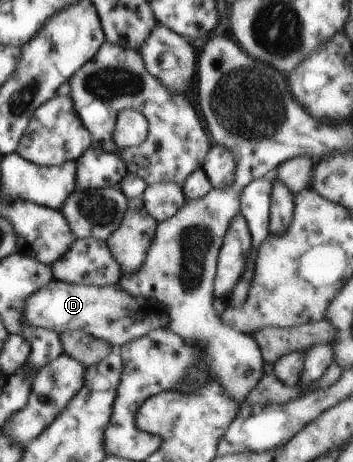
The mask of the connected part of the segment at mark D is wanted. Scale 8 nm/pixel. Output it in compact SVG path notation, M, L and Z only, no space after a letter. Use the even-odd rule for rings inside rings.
M53 280L27 298L23 319L27 325L52 329L58 334L81 330L120 348L158 328L166 329L171 318L164 304L132 296L118 284L97 287Z

